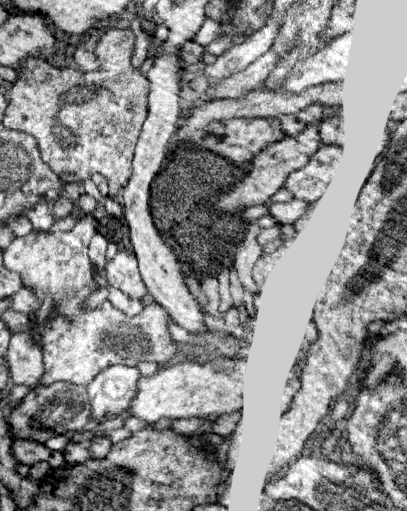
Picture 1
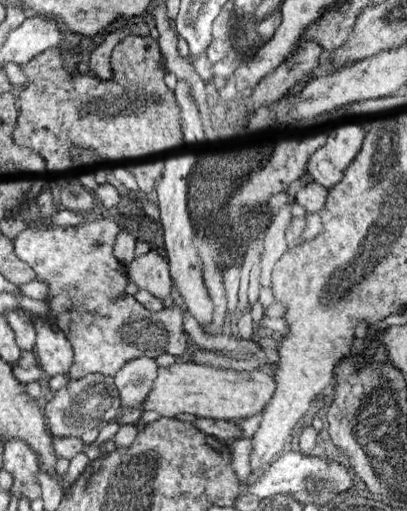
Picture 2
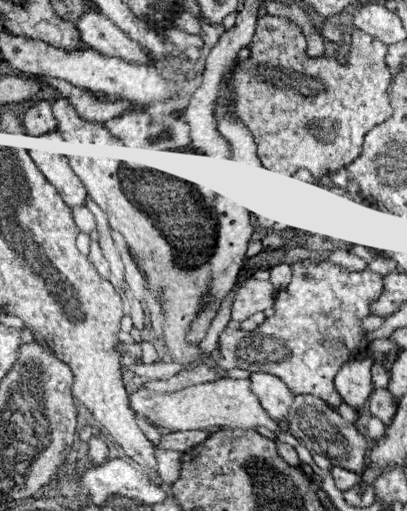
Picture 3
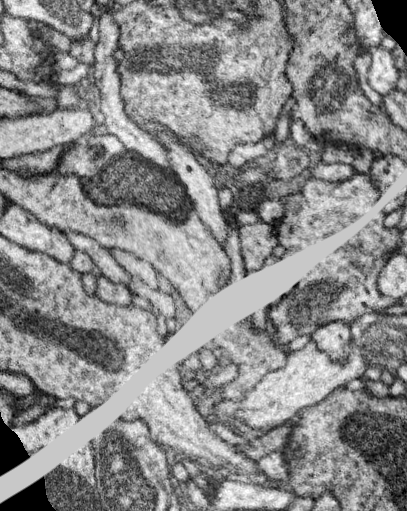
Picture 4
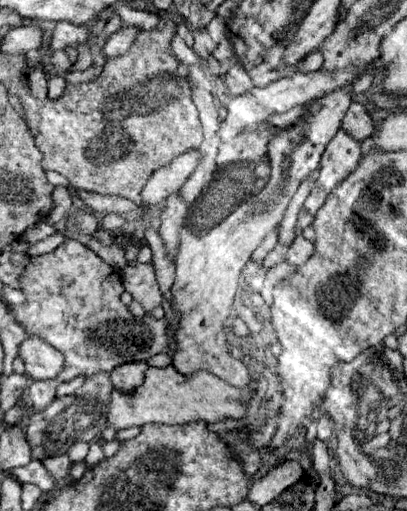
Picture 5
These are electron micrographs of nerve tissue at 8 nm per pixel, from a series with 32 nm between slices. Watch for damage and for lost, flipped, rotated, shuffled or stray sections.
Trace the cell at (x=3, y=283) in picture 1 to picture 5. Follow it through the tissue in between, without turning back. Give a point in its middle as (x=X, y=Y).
(x=7, y=266)

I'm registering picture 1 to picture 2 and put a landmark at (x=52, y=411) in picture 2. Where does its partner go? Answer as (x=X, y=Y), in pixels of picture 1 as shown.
(x=14, y=418)

